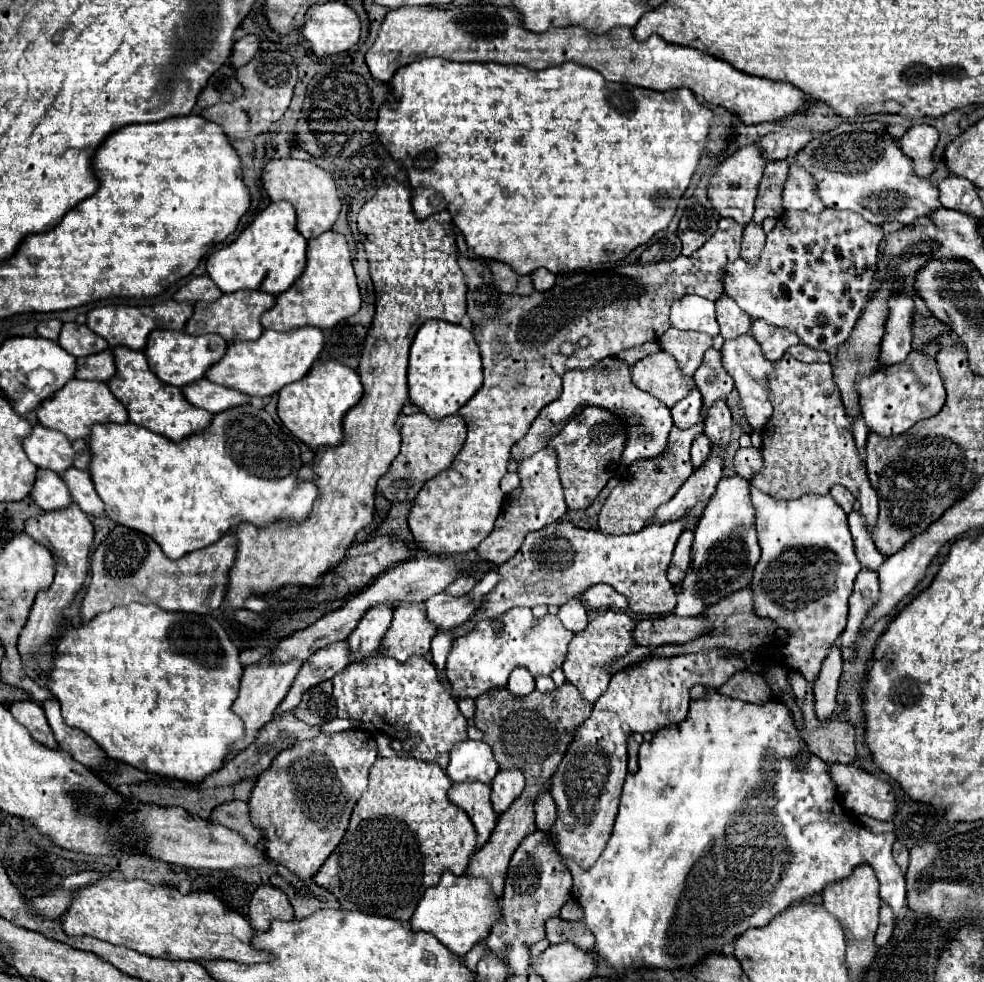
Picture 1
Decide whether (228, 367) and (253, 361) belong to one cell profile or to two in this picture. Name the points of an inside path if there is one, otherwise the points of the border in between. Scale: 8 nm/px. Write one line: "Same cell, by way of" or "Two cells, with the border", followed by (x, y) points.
Same cell, by way of (225, 362)

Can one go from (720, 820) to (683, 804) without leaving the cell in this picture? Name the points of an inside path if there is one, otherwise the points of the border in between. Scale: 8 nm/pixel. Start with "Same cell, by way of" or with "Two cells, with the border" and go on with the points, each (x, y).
Same cell, by way of (703, 811)

